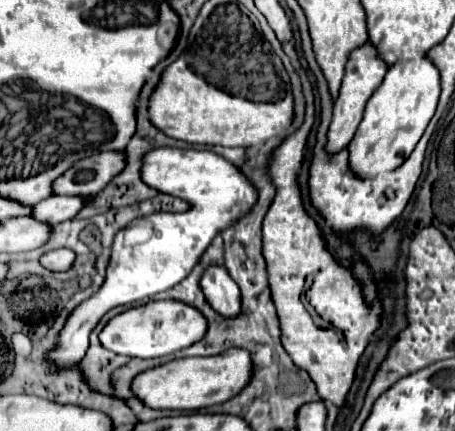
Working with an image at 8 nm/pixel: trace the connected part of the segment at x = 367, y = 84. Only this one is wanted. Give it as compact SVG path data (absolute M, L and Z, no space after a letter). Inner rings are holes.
M369 42L365 46L361 46L359 50L351 52L351 58L349 58L347 70L345 70L345 78L343 78L343 84L341 84L341 92L339 92L339 98L337 98L337 106L333 106L333 120L331 120L331 126L329 126L329 132L327 132L325 150L329 154L337 154L339 150L347 148L347 144L351 142L351 138L353 138L353 134L355 134L355 130L357 130L357 126L363 118L367 98L375 92L375 88L381 84L385 74L387 74L387 66L377 56L375 48Z

